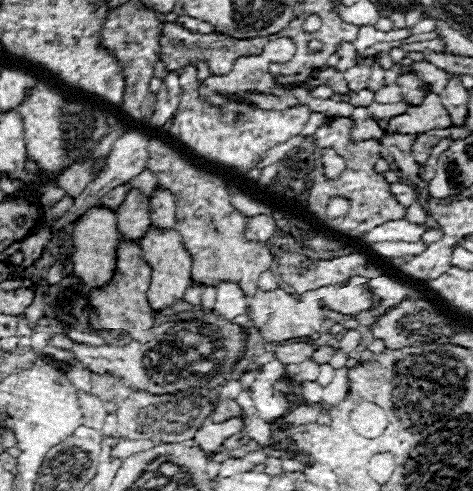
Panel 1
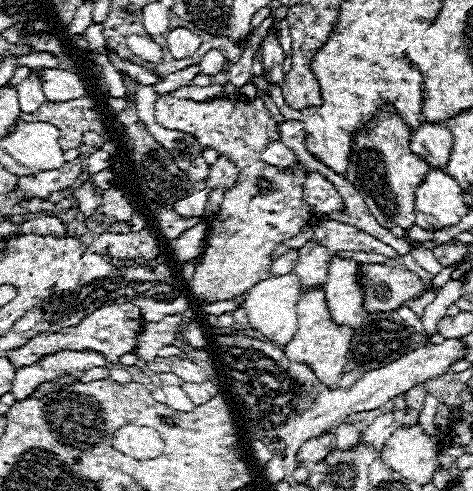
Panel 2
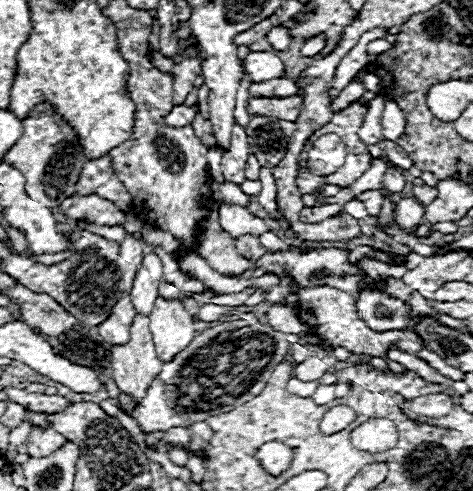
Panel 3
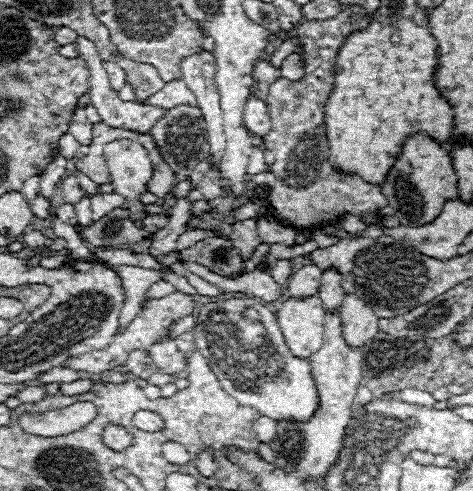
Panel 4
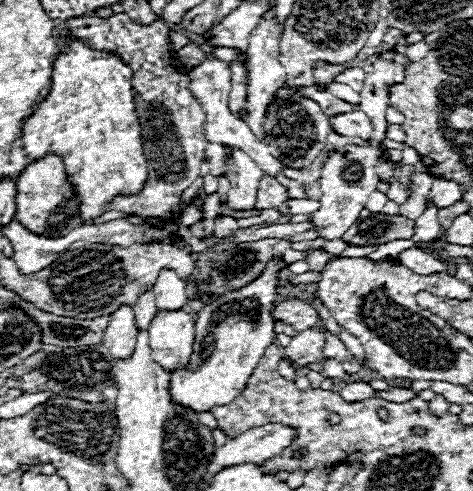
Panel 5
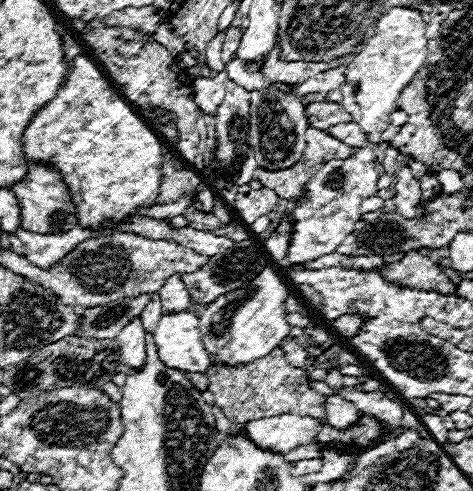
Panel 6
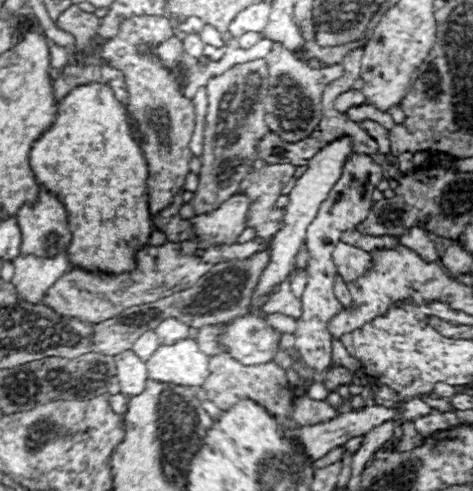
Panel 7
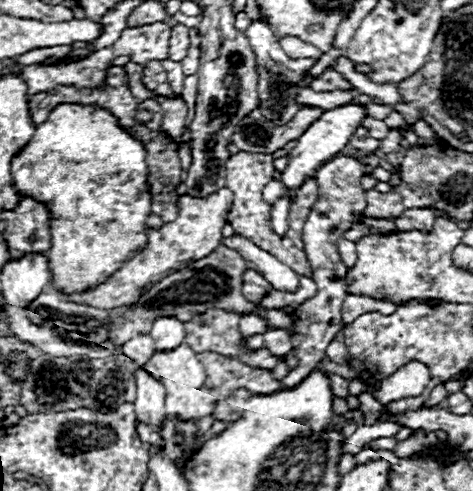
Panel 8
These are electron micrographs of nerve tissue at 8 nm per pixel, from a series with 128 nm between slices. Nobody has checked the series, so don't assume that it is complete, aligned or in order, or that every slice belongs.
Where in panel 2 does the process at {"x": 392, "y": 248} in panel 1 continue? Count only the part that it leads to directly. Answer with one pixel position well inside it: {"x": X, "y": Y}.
{"x": 33, "y": 205}

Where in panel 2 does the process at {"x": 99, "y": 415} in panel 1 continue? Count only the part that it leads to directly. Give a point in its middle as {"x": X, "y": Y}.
{"x": 377, "y": 432}

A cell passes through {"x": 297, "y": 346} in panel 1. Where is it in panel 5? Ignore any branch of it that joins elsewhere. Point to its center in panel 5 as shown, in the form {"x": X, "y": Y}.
{"x": 306, "y": 348}

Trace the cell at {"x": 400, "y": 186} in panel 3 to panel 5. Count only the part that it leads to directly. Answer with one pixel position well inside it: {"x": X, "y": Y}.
{"x": 398, "y": 192}

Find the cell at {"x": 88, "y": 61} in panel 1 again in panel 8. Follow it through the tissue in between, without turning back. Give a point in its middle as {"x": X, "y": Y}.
{"x": 86, "y": 170}

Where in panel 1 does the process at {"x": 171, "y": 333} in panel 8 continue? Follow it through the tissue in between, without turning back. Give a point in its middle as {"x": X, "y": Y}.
{"x": 164, "y": 210}

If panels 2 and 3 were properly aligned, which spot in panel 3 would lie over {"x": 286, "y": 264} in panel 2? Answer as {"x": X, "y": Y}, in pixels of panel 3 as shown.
{"x": 149, "y": 252}

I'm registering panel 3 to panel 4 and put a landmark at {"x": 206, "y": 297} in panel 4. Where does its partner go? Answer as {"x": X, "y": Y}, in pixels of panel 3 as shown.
{"x": 253, "y": 298}

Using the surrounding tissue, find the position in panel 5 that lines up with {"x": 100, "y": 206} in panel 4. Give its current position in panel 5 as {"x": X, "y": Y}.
{"x": 376, "y": 206}

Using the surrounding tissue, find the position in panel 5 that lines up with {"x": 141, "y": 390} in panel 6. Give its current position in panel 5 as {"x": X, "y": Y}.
{"x": 137, "y": 402}

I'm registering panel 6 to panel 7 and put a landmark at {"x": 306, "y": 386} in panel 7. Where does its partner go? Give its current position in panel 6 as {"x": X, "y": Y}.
{"x": 310, "y": 374}

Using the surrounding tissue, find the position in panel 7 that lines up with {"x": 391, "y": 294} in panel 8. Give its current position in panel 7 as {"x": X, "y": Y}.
{"x": 388, "y": 306}

